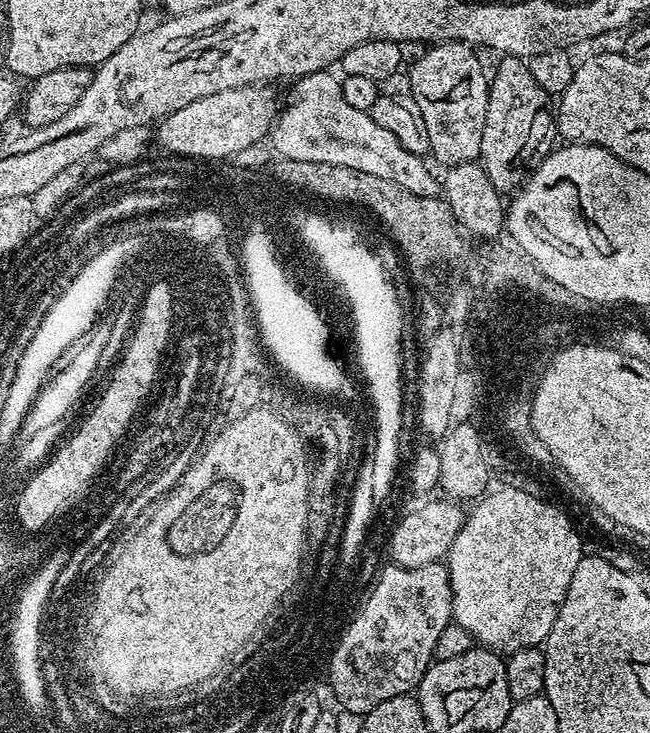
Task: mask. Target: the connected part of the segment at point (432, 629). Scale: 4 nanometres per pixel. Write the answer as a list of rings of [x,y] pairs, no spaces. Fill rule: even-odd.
[[[443,563],[406,569],[389,566],[380,576],[380,581],[372,588],[372,593],[364,600],[364,605],[356,612],[356,617],[348,624],[348,629],[334,644],[334,660],[330,661],[332,678],[338,692],[338,700],[343,703],[344,711],[363,717],[389,698],[409,695],[415,691],[426,670],[434,662],[435,647],[442,632],[453,623],[452,587],[448,569]]]

